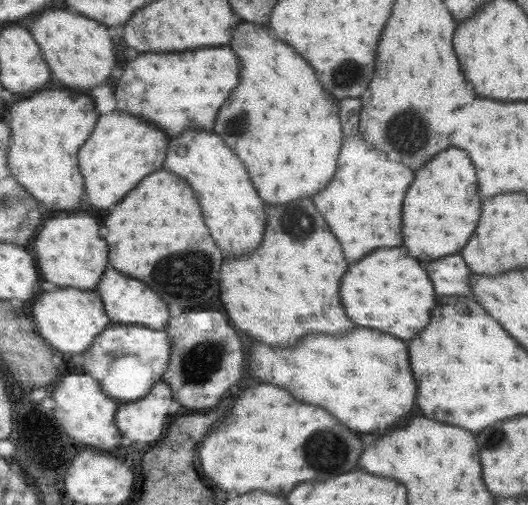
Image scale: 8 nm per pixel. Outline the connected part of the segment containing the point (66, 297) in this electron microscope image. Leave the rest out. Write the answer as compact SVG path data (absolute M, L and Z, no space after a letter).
M59 287L37 296L37 300L33 302L33 316L37 332L45 338L47 344L67 354L87 351L96 336L112 322L104 311L103 298L95 290L82 291L73 287Z

